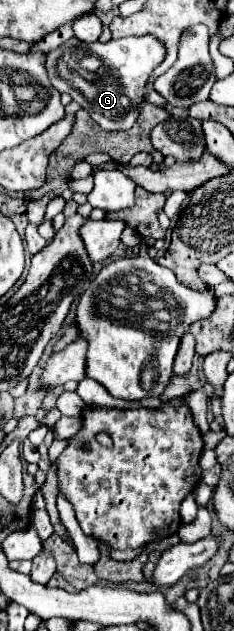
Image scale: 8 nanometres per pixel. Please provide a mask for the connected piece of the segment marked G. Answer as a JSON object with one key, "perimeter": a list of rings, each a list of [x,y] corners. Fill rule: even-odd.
{"perimeter":[[[153,34],[147,36],[135,36],[135,38],[121,38],[121,40],[109,40],[107,44],[93,42],[83,44],[77,38],[67,40],[59,48],[45,54],[45,68],[49,74],[51,84],[59,90],[69,94],[89,116],[109,132],[115,130],[127,130],[135,124],[135,118],[139,116],[139,104],[145,96],[145,82],[151,76],[153,68],[163,62],[165,58],[165,46],[159,38]],[[67,56],[69,58],[67,62]],[[75,56],[95,56],[99,60],[97,70],[85,70],[81,66],[81,60]]]}

